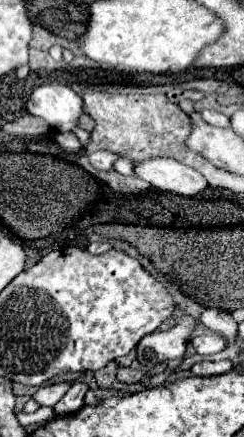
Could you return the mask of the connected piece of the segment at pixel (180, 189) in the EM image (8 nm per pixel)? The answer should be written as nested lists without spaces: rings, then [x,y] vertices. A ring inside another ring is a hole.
[[[153,157],[147,161],[135,161],[133,171],[139,179],[147,181],[155,189],[169,191],[175,195],[193,197],[207,187],[207,179],[199,171],[171,157]]]

